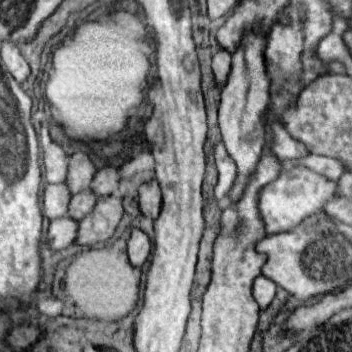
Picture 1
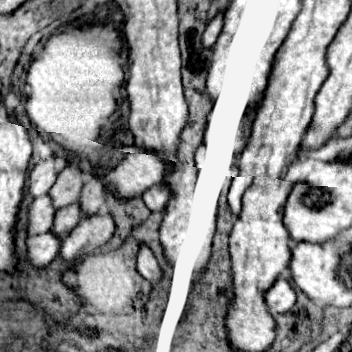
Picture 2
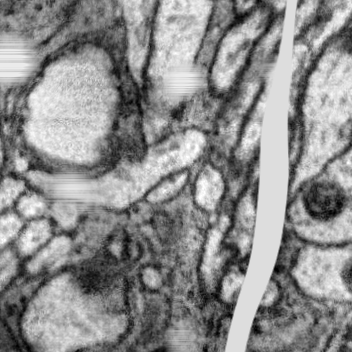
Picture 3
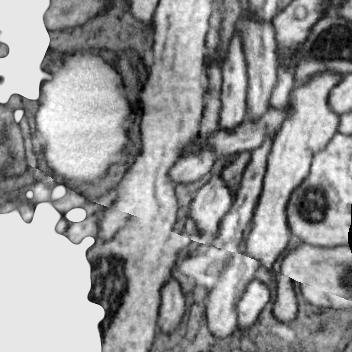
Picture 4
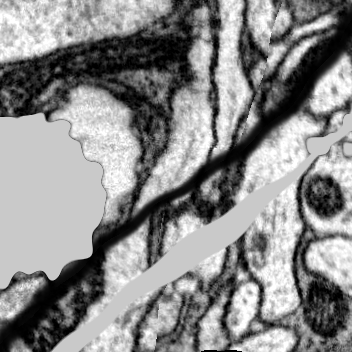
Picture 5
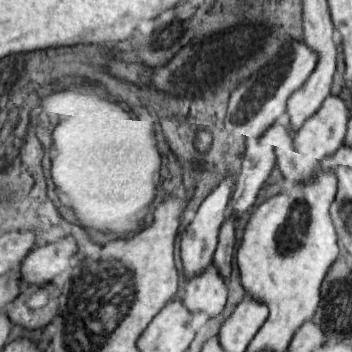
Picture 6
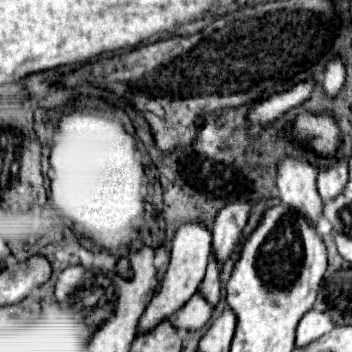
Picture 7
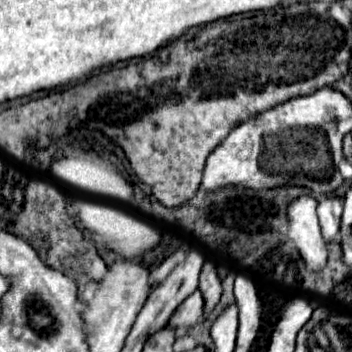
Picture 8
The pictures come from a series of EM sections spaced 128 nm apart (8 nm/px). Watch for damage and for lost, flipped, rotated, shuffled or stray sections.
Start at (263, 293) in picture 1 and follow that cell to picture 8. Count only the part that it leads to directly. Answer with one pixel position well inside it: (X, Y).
(223, 331)

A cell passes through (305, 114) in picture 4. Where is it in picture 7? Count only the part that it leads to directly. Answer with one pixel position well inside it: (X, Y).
(275, 281)

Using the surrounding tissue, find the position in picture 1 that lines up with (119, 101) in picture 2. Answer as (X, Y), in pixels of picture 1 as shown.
(142, 108)

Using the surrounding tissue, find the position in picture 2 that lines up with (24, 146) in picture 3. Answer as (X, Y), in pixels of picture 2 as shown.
(46, 147)

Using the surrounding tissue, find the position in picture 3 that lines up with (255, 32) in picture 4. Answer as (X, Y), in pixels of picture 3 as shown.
(259, 36)

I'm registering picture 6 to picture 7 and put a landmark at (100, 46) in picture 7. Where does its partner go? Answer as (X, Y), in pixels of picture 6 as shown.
(88, 46)

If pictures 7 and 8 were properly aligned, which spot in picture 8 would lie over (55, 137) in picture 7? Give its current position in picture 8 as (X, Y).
(45, 159)

